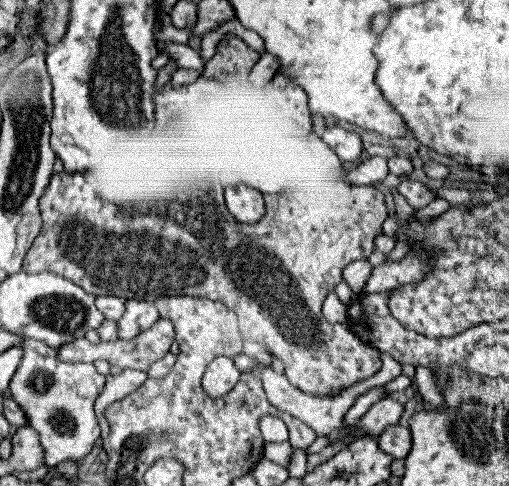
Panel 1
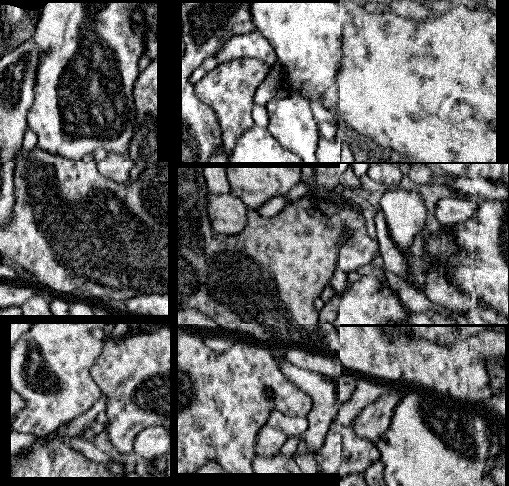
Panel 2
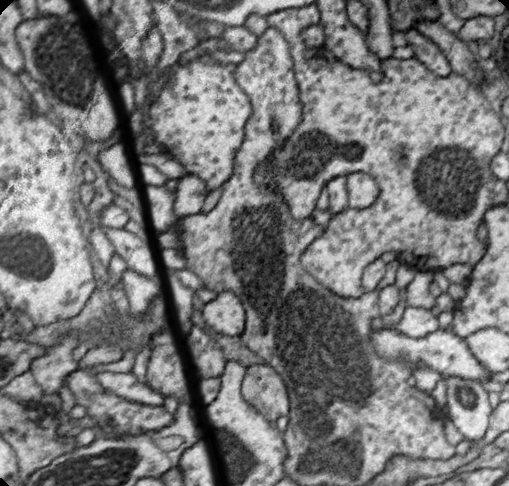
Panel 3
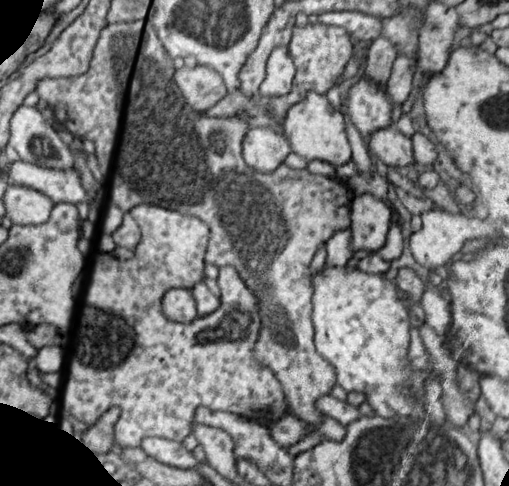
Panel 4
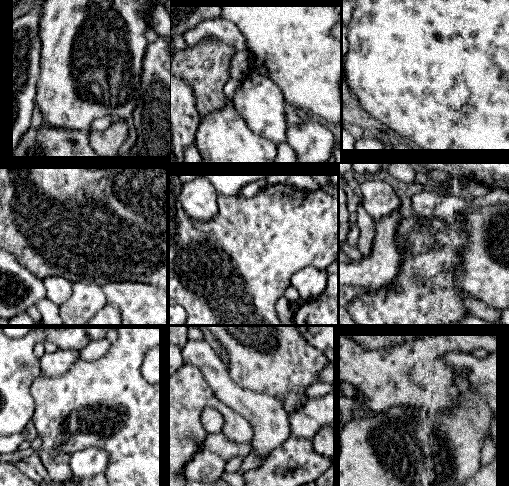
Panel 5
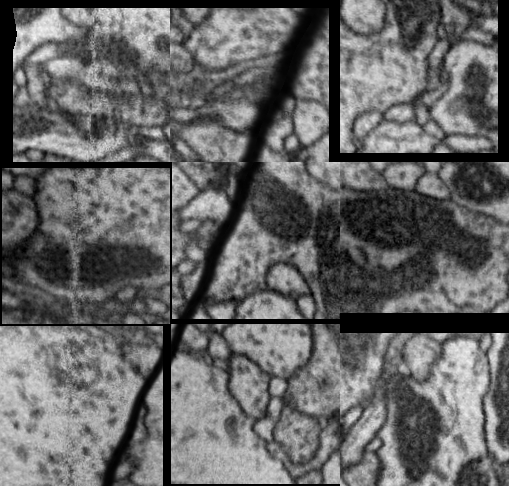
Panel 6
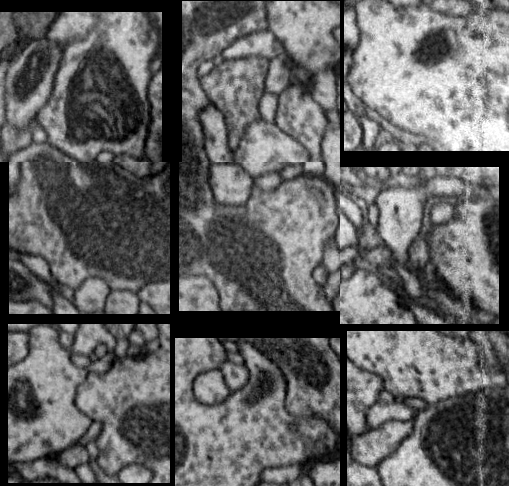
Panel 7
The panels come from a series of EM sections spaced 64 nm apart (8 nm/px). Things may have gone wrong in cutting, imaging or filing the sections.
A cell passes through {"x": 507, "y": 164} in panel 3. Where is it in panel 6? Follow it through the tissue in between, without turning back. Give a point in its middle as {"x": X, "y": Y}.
{"x": 361, "y": 11}

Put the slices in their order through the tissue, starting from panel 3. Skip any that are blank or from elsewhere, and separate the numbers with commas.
3, 4, 7, 2, 5, 1, 6

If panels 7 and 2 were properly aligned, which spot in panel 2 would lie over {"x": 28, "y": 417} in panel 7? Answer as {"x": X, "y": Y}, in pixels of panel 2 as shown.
{"x": 41, "y": 391}

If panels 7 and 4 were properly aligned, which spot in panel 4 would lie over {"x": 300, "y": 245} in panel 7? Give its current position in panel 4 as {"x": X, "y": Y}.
{"x": 307, "y": 235}

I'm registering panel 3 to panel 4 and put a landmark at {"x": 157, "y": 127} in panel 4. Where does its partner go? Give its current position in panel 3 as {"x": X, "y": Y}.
{"x": 316, "y": 367}

